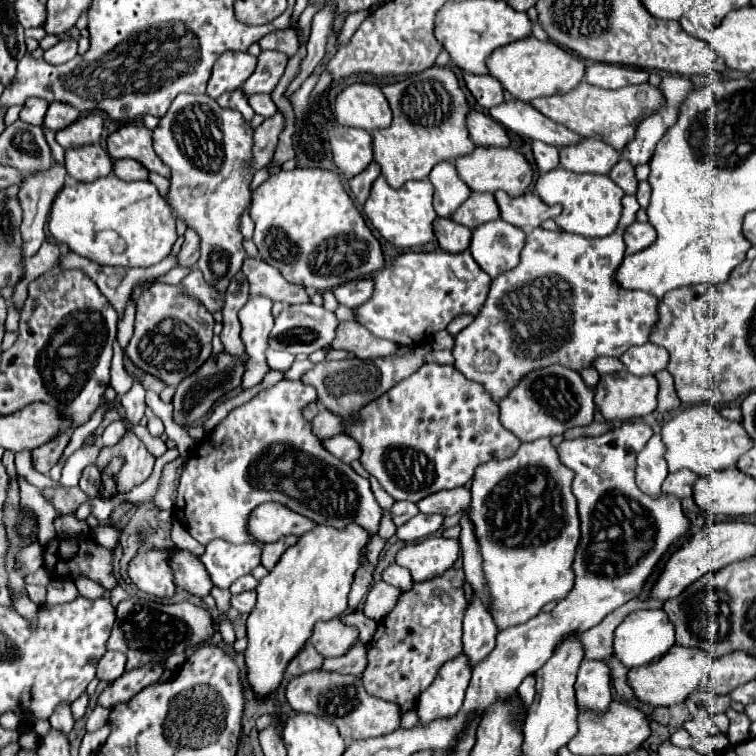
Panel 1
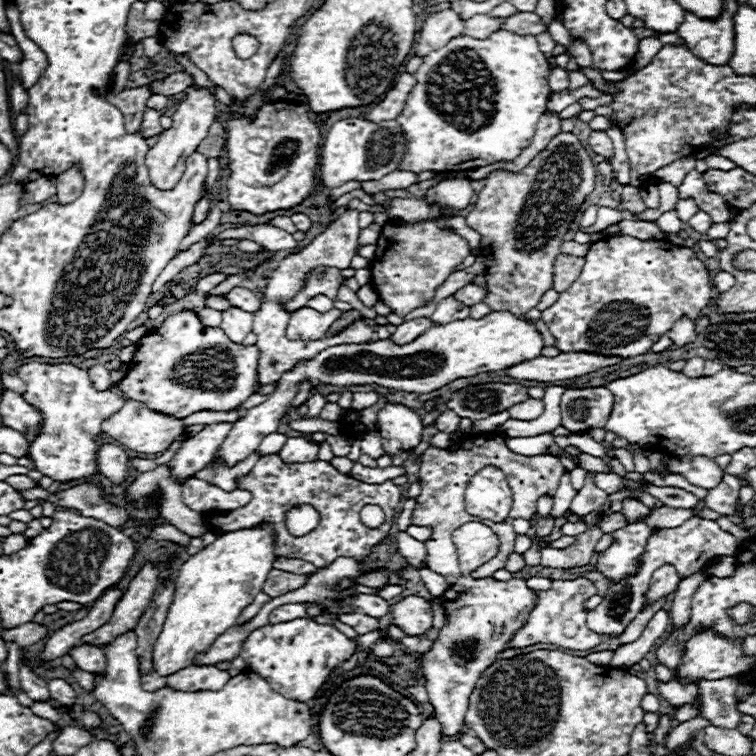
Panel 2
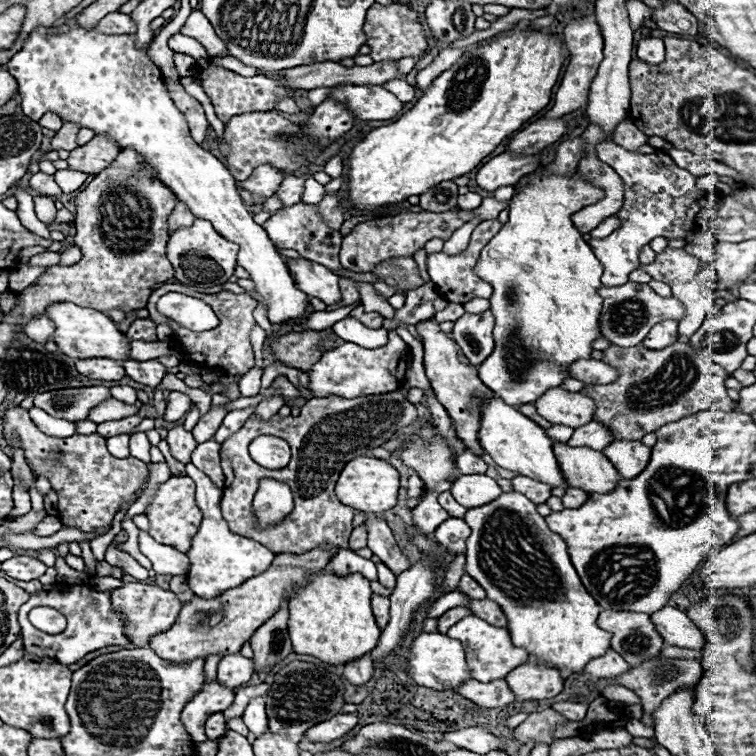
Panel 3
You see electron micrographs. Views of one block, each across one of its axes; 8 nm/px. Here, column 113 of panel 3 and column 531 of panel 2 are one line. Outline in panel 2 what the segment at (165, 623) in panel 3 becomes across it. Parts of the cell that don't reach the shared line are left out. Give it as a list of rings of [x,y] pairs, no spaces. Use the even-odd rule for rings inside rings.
[[[462,576],[444,592],[442,602],[446,624],[432,650],[424,654],[422,662],[426,690],[430,704],[434,706],[434,716],[442,726],[442,736],[452,738],[464,732],[464,714],[476,680],[490,664],[496,662],[496,656],[506,650],[506,642],[524,624],[534,600],[534,592],[518,578],[500,582],[494,578],[476,580]]]

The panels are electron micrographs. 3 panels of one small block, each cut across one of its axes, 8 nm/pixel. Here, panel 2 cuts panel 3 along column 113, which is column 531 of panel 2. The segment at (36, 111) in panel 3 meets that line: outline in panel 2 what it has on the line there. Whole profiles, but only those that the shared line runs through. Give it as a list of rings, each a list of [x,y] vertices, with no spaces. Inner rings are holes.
[[[498,30],[486,40],[458,36],[444,48],[424,56],[416,72],[416,88],[408,96],[408,104],[398,118],[408,136],[408,152],[400,164],[402,170],[412,172],[462,172],[492,164],[496,160],[514,160],[530,144],[536,124],[546,110],[550,98],[548,86],[550,64],[540,52],[536,36],[518,38],[508,30]]]

